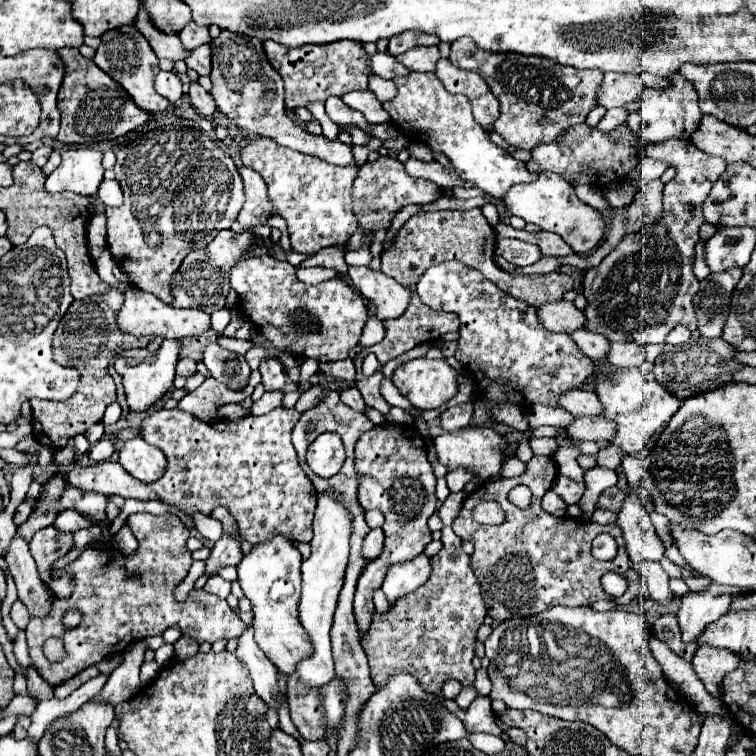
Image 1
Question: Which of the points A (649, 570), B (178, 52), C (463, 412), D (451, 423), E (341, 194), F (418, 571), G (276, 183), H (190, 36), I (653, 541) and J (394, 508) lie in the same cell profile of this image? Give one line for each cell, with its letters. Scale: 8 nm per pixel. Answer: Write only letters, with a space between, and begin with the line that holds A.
A
B
C D
E G
F
H
I
J

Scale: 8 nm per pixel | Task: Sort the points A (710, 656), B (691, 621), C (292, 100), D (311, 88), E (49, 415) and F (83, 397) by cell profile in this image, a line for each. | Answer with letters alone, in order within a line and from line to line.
A
B
C D
E F

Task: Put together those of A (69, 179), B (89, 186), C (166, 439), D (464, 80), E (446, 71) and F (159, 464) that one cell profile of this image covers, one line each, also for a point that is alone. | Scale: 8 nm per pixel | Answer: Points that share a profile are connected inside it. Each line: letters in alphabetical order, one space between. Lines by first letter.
A B
C
D E
F

